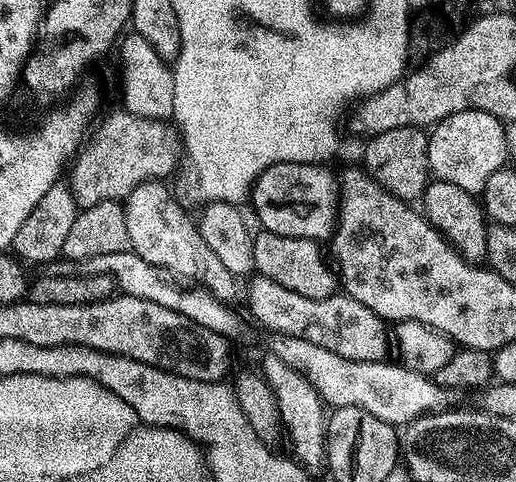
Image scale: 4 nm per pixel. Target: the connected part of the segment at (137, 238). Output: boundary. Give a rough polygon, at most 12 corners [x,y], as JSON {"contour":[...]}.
{"contour":[[162,180],[124,199],[130,250],[234,300],[239,279]]}

